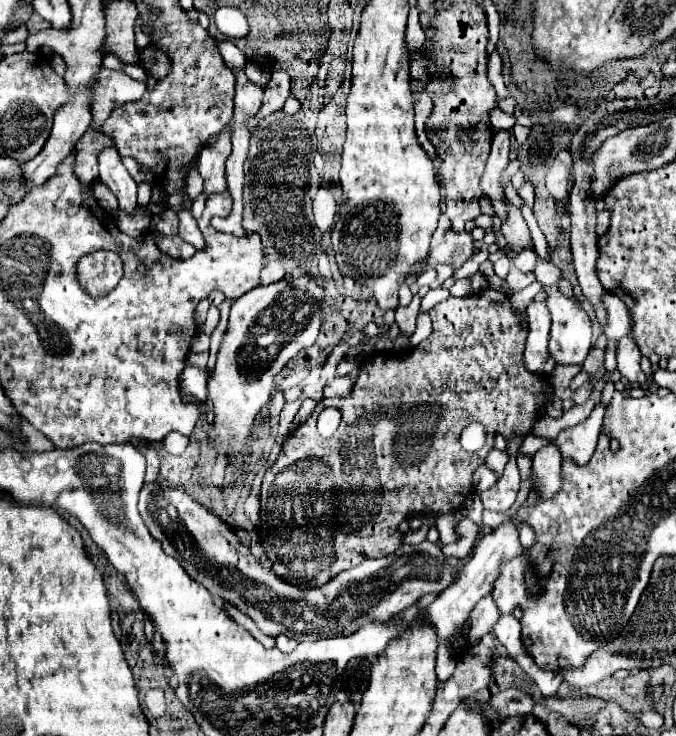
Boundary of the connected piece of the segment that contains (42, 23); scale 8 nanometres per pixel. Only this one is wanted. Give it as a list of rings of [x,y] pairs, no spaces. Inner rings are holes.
[[[34,12],[28,22],[26,27],[29,31],[29,35],[34,35],[41,30],[51,27],[51,23],[43,19],[38,13]]]

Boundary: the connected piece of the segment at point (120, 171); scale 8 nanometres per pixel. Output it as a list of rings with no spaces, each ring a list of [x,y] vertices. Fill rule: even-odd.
[[[114,145],[104,147],[98,153],[98,169],[102,183],[118,197],[120,209],[134,211],[136,207],[136,181],[130,177],[128,169],[122,165],[122,159],[118,155],[118,149]]]

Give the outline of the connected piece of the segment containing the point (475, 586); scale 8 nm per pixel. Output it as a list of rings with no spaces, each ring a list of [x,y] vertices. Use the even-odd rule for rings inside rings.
[[[506,521],[504,525],[500,525],[500,529],[494,529],[492,533],[488,533],[488,535],[484,535],[480,539],[480,543],[478,543],[478,547],[474,551],[474,557],[462,567],[458,579],[446,591],[442,591],[442,595],[430,607],[424,609],[424,619],[428,619],[434,625],[436,633],[438,633],[435,671],[439,681],[448,679],[456,667],[456,661],[453,657],[449,656],[444,639],[448,639],[450,635],[454,635],[464,625],[464,621],[468,619],[472,607],[482,597],[486,597],[488,593],[492,593],[494,581],[498,577],[498,563],[502,563],[502,559],[512,559],[512,557],[516,557],[520,553],[522,553],[522,545],[518,541],[518,533],[516,533],[514,525],[510,521]]]

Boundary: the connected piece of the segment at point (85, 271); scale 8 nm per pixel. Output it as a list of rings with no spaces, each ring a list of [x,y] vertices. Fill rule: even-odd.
[[[96,251],[78,261],[78,277],[88,295],[106,295],[122,277],[122,261],[112,251]]]

